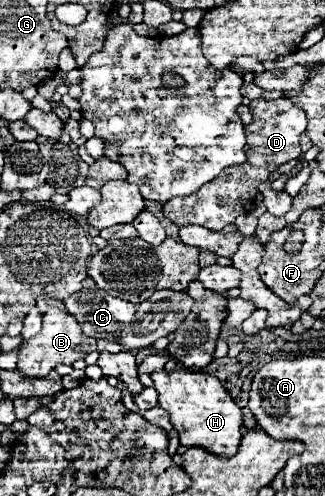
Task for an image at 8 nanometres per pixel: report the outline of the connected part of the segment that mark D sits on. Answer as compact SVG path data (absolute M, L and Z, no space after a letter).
M281 96L275 100L253 100L249 104L253 112L253 122L245 128L247 132L247 144L245 144L245 154L247 160L243 164L233 164L225 168L213 182L207 182L201 186L201 190L173 198L163 206L165 218L169 218L177 226L185 224L199 224L209 230L221 230L227 224L235 222L237 216L247 214L253 210L257 186L265 180L269 180L269 174L275 172L279 166L297 160L301 156L301 146L299 146L299 136L305 132L307 118L301 108L297 108L289 98Z

